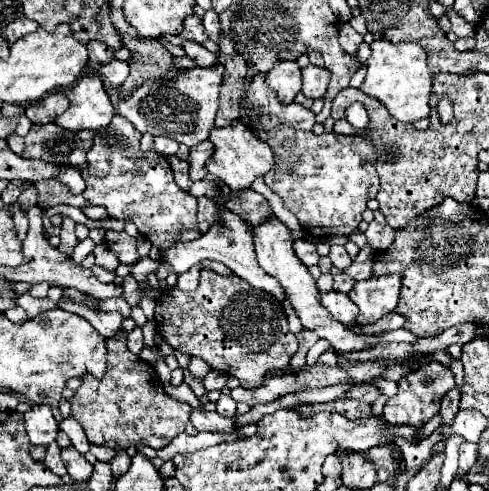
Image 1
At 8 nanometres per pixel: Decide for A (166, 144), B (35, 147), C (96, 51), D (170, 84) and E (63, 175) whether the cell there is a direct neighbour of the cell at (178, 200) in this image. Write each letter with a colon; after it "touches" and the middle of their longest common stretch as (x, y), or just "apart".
A: touches (160, 153)
B: touches (87, 151)
C: apart
D: touches (130, 122)
E: touches (83, 179)

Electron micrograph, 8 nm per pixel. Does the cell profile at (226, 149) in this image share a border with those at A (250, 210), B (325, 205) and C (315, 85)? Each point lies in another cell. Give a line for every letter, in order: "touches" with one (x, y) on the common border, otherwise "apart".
A: touches (239, 192)
B: touches (269, 147)
C: apart

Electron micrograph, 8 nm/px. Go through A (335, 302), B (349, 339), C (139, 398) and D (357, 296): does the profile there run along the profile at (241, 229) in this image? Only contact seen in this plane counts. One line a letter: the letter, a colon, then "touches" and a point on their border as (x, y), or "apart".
A: apart
B: touches (262, 267)
C: apart
D: apart

